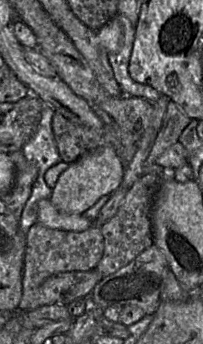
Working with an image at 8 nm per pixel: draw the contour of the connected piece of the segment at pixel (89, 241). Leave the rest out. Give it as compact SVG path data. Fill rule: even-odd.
M39 222L33 224L25 235L23 290L38 289L49 277L71 271L94 270L104 252L101 226L93 225L81 232L52 229Z

